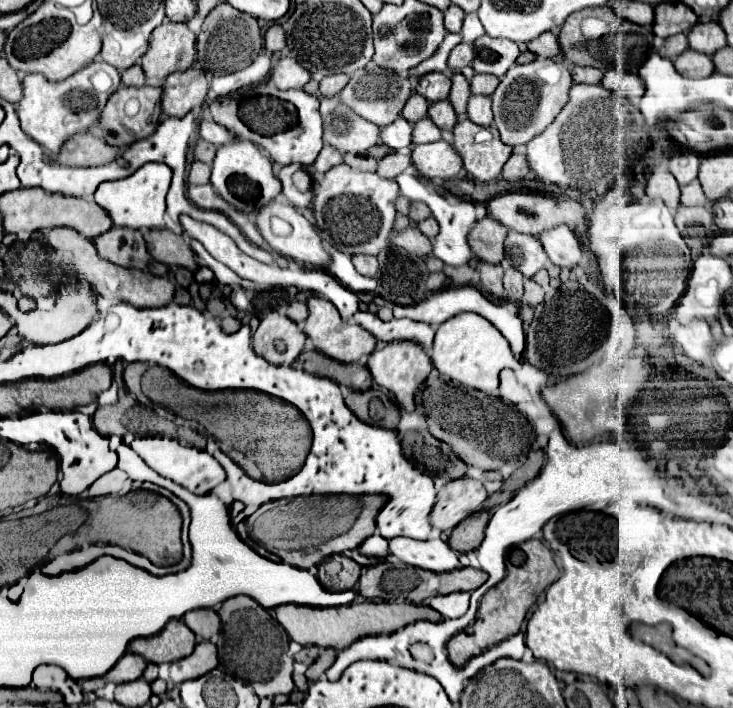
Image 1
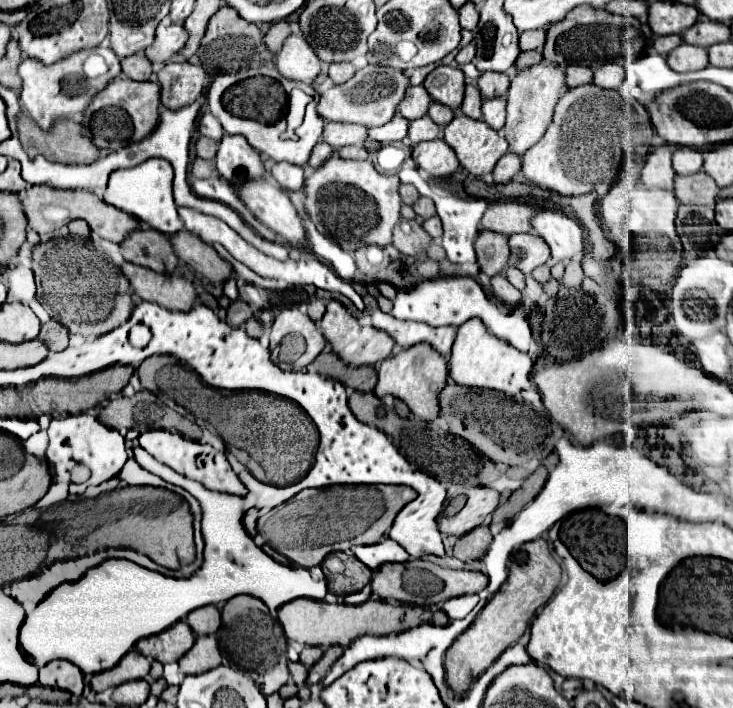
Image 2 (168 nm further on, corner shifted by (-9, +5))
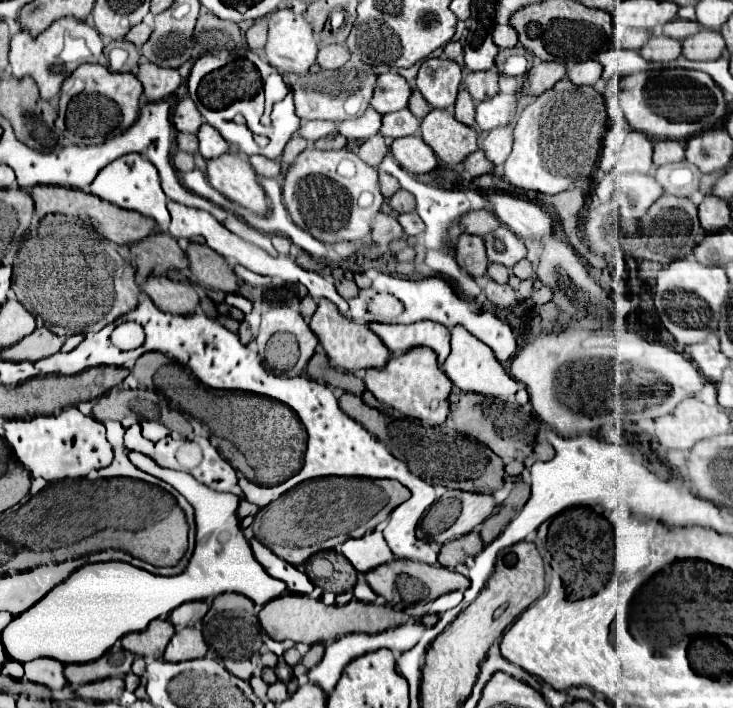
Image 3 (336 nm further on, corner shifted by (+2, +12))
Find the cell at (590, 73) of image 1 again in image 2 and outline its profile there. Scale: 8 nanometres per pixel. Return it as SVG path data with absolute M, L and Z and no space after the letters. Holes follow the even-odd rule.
M570 65L566 67L566 87L578 87L578 85L586 85L592 81L592 71L588 67L580 67L580 65Z

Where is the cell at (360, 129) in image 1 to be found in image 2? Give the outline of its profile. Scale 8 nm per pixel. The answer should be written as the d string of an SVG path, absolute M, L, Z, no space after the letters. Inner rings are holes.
M324 123L322 141L326 141L334 151L338 151L344 145L362 145L366 141L368 129L364 125L352 125L352 123Z

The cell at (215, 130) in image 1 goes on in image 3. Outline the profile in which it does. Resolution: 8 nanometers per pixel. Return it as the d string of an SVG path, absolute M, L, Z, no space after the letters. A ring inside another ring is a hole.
M185 96L177 102L175 112L173 112L173 124L179 132L191 132L191 134L199 132L199 128L203 124L203 116L189 96Z

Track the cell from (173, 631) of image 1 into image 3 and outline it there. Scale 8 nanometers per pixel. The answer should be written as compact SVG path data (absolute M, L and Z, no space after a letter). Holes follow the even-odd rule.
M157 618L153 620L153 624L149 624L149 628L145 628L145 632L131 632L129 636L123 636L121 644L125 650L137 656L161 658L173 634L175 634L173 624L165 618Z

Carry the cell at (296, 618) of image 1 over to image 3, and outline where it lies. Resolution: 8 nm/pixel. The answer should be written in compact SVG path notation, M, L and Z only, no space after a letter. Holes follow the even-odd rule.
M285 594L281 598L275 598L263 606L259 612L259 622L263 630L273 640L293 640L293 642L305 642L315 644L323 642L329 644L349 632L365 632L365 634L377 634L389 628L395 628L407 620L407 614L395 612L389 606L375 606L369 602L351 600L345 606L327 606L323 600L315 600L311 596L303 594Z

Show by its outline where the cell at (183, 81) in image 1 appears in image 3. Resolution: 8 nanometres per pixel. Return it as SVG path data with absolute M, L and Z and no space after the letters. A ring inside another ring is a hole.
M151 62L139 64L137 78L143 84L143 94L151 100L165 100L167 96L175 94L181 84L181 74L177 68L163 68Z

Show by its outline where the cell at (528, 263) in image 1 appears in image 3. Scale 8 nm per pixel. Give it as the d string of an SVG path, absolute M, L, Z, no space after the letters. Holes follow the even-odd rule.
M499 226L495 232L487 234L485 244L487 244L489 262L499 262L507 268L515 266L519 260L527 256L523 240L517 234L513 234L507 226Z

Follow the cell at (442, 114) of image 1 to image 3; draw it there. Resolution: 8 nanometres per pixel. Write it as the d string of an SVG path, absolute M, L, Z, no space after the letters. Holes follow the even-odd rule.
M413 90L411 98L409 98L409 110L417 116L417 118L425 118L431 112L431 106L427 104L427 100L423 98L423 94L419 90Z

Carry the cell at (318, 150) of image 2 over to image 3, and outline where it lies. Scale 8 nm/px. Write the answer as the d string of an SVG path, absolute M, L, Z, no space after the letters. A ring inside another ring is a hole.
M293 136L293 140L289 140L289 144L285 146L285 152L283 152L283 156L281 156L281 162L293 164L293 160L295 160L307 146L309 146L309 142L307 142L305 138Z

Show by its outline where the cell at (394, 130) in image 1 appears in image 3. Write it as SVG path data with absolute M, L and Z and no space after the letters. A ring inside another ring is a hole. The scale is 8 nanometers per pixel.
M369 108L357 120L343 120L339 124L339 132L349 140L367 140L379 132L381 118L383 116L379 112L373 112L373 108Z

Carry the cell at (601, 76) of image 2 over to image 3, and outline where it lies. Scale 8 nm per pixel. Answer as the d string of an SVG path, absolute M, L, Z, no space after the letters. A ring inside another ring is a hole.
M591 60L591 62L577 62L569 72L567 72L567 78L573 82L573 84L589 84L593 86L603 74L603 66L597 62L597 60Z

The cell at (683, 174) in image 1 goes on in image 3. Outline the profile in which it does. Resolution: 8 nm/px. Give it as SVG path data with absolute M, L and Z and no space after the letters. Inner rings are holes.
M657 140L655 142L655 154L653 162L657 166L671 164L671 162L683 162L685 160L685 146L677 140Z

